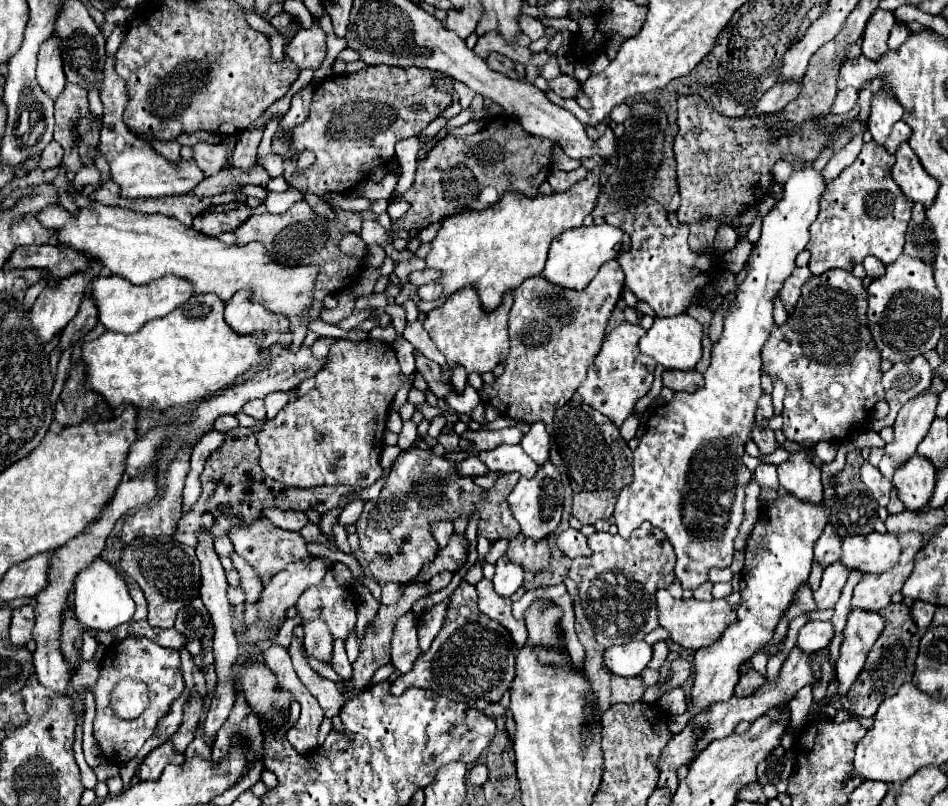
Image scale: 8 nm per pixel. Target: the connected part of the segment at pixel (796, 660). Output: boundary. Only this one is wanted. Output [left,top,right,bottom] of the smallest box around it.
[695,648,813,752]

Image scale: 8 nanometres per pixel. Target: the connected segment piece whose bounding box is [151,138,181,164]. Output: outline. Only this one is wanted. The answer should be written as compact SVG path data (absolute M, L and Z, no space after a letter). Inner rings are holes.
M153 138L151 146L153 146L161 156L165 156L169 162L173 162L173 164L177 164L177 162L181 160L181 156L179 156L179 148L181 148L181 146L175 144L175 142L159 142L159 140Z

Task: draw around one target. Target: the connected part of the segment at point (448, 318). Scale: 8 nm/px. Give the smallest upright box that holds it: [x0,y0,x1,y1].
[425,286,513,372]

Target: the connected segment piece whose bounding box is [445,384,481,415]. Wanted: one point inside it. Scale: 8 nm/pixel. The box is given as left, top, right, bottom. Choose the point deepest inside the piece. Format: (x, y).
(468, 400)

